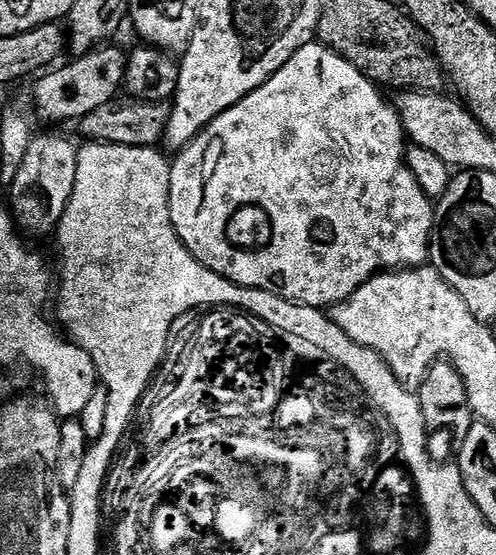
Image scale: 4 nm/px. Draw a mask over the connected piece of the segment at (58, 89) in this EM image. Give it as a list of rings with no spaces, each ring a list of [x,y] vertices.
[[[101,45],[95,51],[75,56],[71,60],[73,63],[66,64],[61,71],[52,69],[41,74],[30,98],[35,114],[48,123],[64,123],[67,119],[79,121],[94,113],[94,109],[102,109],[106,101],[117,98],[124,87],[128,55],[122,48],[112,46],[116,45]]]

